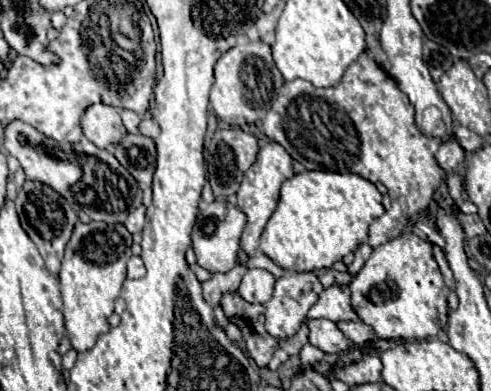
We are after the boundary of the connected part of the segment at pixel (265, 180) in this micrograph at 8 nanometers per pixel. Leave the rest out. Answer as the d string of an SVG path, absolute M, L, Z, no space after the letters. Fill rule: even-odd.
M271 142L267 146L263 146L257 154L257 160L255 164L249 168L249 172L245 172L243 176L243 182L241 182L241 188L237 192L237 206L245 212L247 216L247 226L243 230L243 236L241 236L241 250L251 258L257 248L259 248L259 238L265 230L265 224L269 222L271 214L275 212L277 208L277 202L279 202L279 188L283 184L283 180L291 178L293 176L293 160L291 156L285 152L283 146Z

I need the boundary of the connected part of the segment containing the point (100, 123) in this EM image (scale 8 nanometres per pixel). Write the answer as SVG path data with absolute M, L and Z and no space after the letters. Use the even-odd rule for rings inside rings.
M91 104L81 116L83 134L99 148L111 148L125 136L119 110L109 104Z

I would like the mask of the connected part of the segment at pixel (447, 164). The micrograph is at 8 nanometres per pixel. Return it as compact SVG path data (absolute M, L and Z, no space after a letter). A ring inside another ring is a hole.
M445 142L439 146L435 160L443 170L453 170L463 162L463 156L465 156L465 150L457 142Z

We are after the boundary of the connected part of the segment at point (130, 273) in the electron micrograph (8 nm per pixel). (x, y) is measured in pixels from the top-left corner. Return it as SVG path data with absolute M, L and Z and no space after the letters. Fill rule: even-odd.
M133 256L127 264L127 278L133 280L133 278L141 278L145 274L145 266L143 266L143 260L139 256Z

